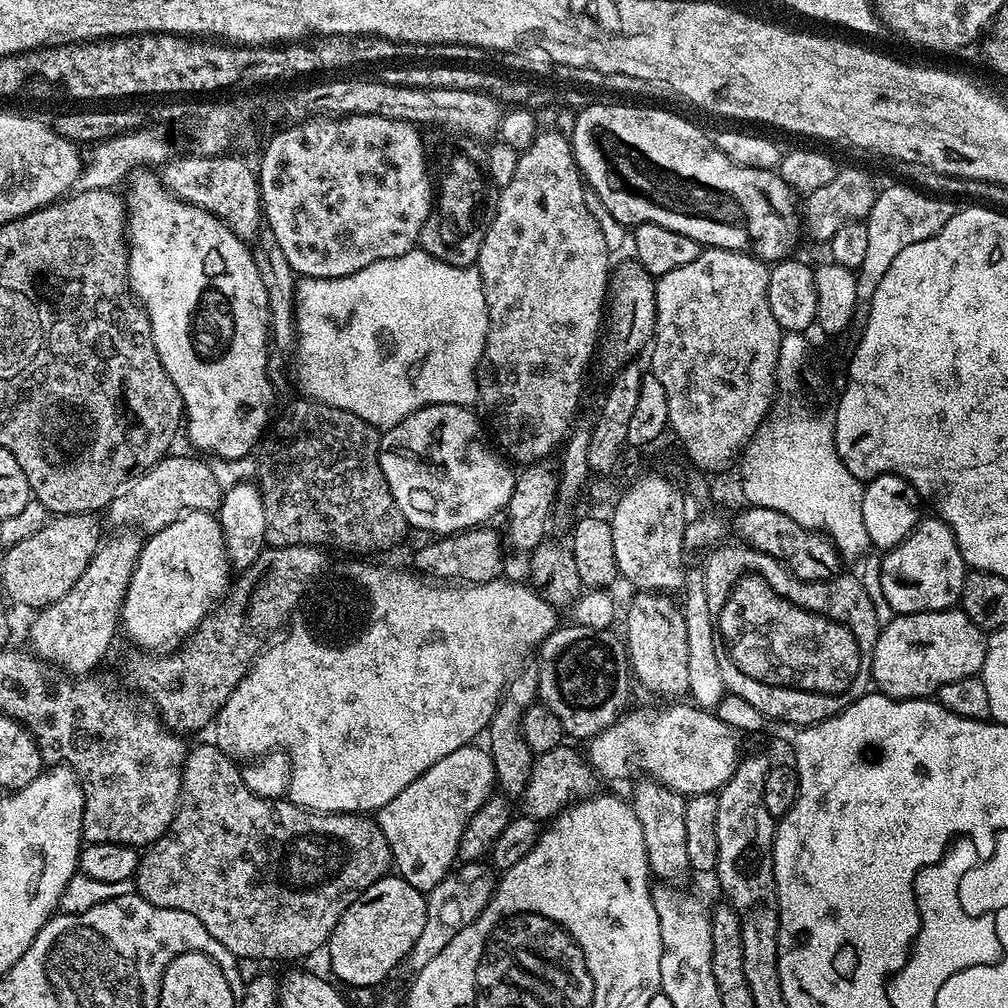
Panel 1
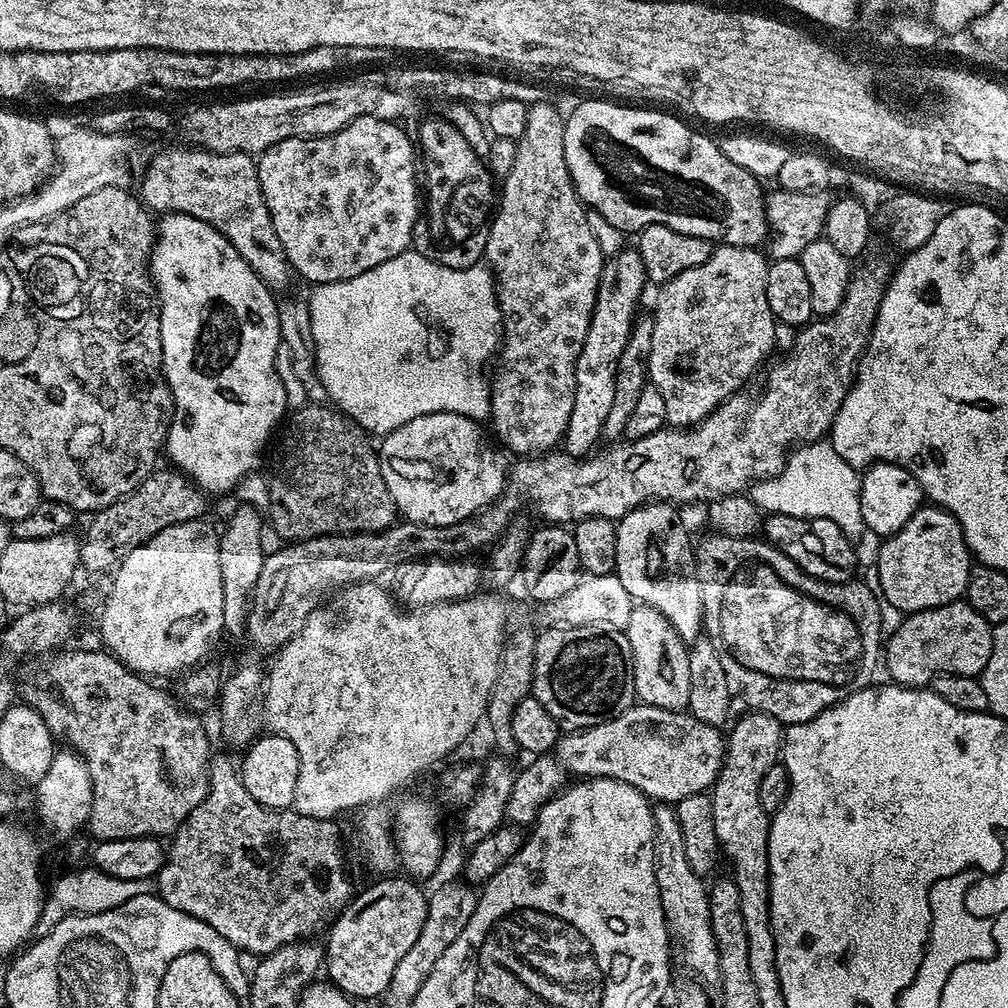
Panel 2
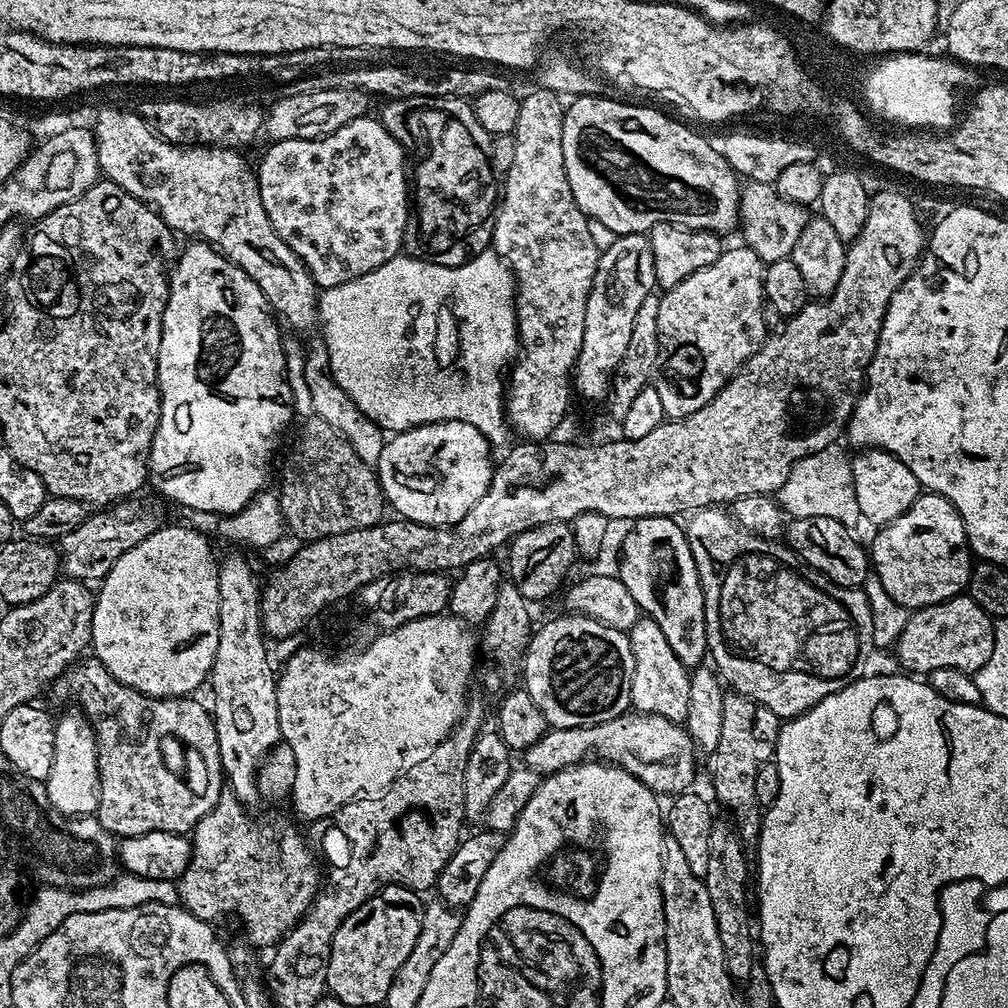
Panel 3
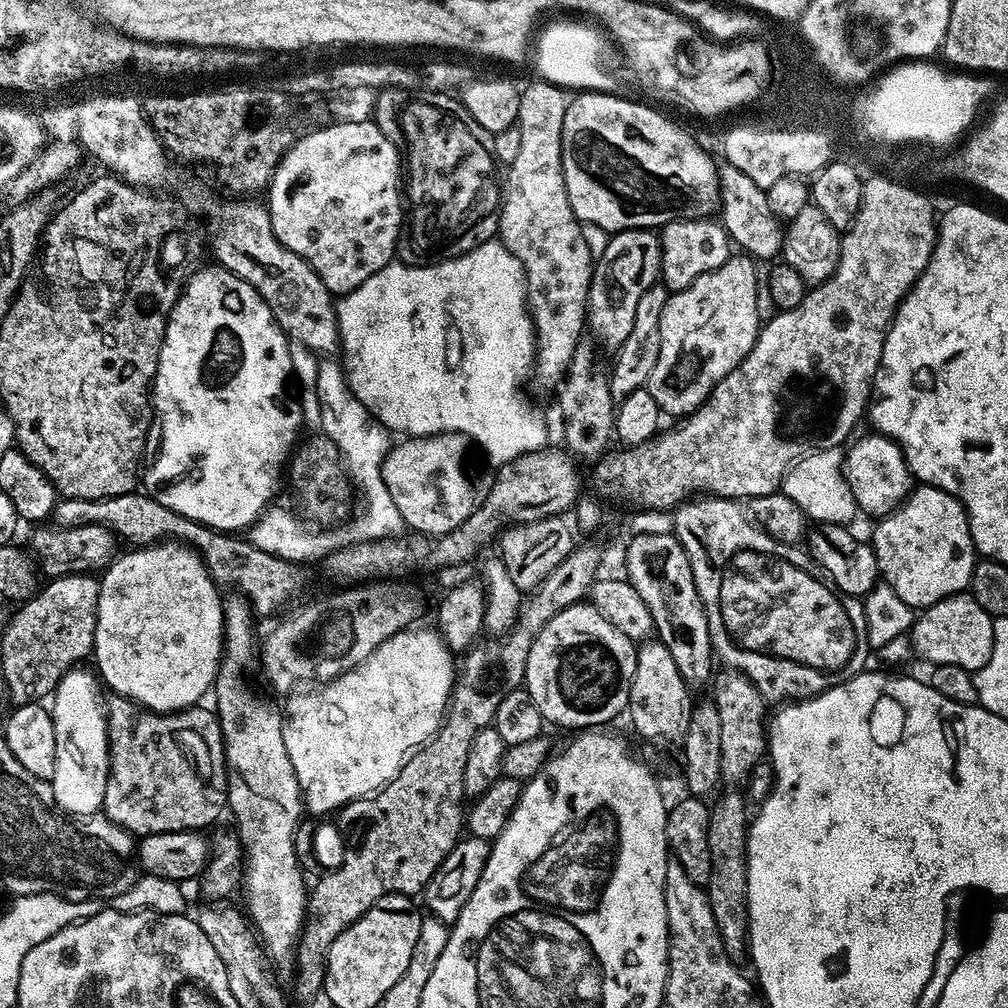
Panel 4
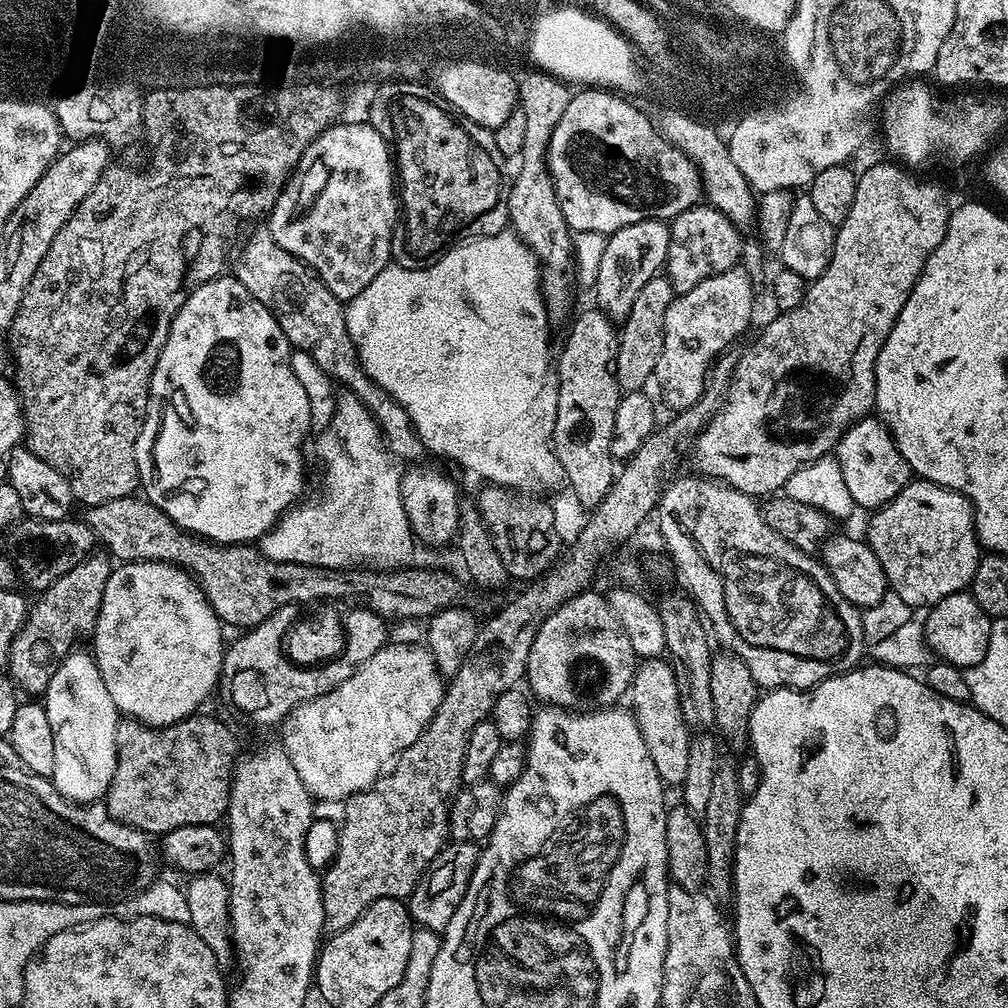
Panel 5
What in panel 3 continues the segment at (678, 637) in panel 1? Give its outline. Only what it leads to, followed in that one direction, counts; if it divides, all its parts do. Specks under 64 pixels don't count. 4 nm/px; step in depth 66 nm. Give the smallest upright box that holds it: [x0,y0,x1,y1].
[628,618,690,722]

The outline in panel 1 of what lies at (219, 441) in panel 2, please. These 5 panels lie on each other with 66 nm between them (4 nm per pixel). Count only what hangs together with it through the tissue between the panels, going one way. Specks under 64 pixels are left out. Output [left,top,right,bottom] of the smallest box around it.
[126,167,272,459]

